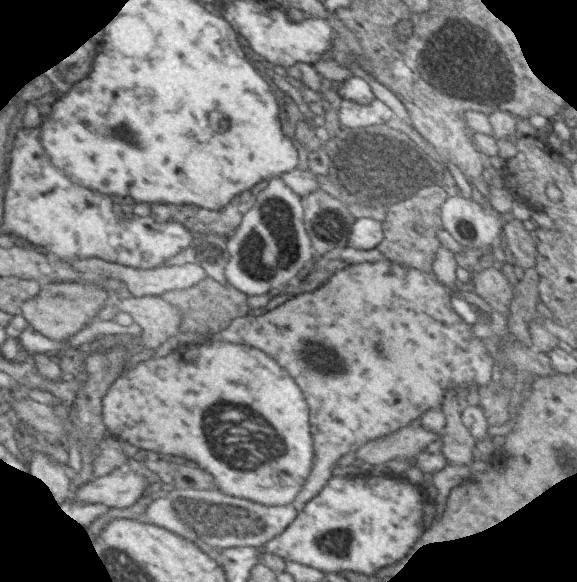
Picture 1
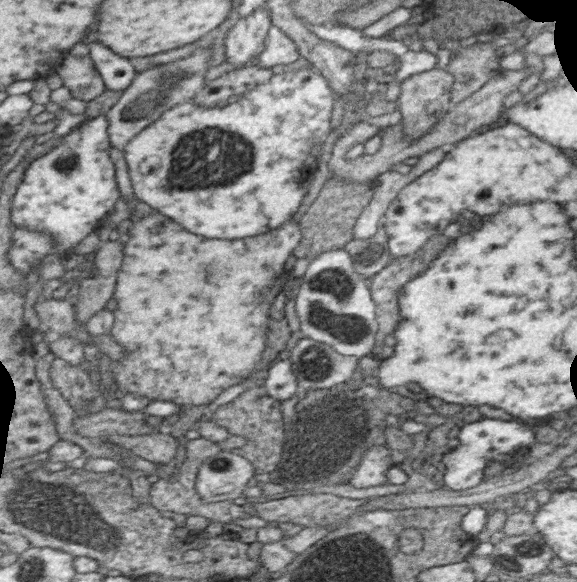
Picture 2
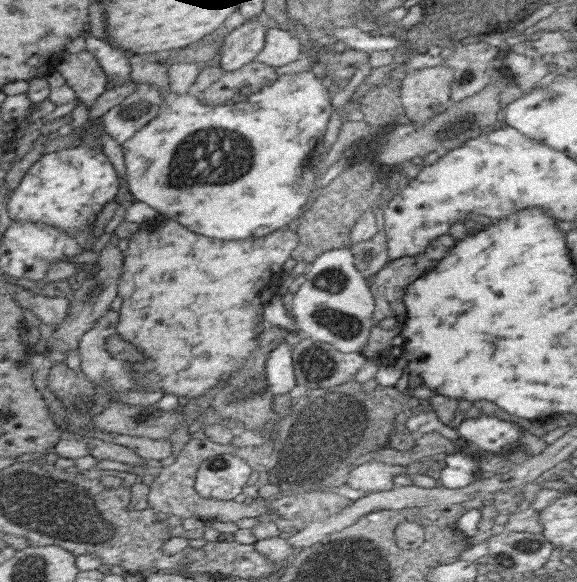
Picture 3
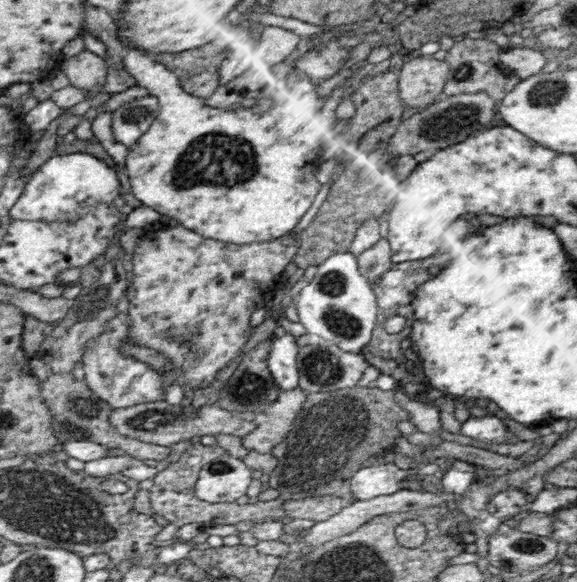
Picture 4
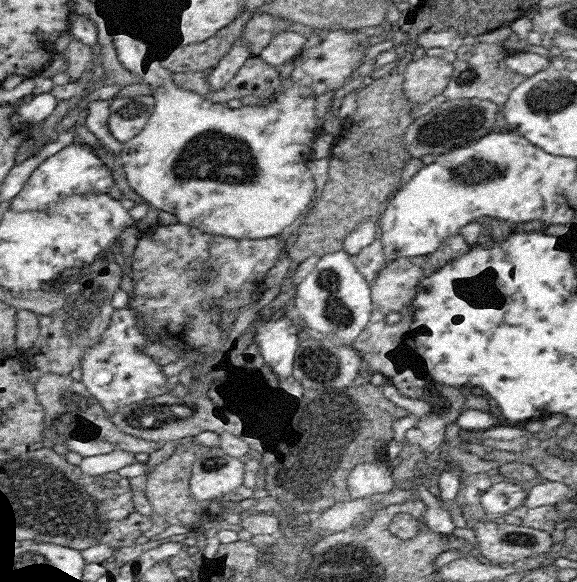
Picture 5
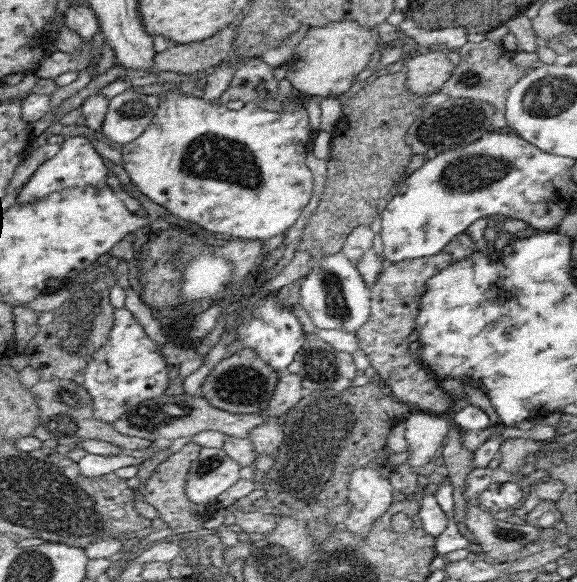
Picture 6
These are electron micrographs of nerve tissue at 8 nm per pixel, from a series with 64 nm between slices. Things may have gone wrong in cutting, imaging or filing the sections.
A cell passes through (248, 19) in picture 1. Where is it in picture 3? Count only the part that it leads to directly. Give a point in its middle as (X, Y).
(481, 434)

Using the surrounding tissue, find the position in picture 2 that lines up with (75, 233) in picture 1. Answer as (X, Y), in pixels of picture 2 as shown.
(471, 166)

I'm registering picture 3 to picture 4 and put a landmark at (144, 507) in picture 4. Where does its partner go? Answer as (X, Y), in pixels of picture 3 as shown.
(140, 503)

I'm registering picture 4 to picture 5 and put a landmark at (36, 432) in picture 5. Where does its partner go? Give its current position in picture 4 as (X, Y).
(40, 436)

